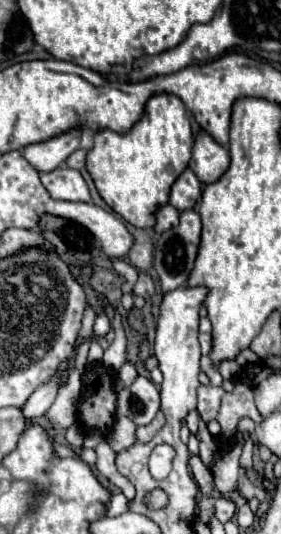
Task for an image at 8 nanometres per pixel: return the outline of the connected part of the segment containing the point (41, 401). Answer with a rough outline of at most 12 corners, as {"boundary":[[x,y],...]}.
{"boundary":[[57,378],[31,394],[21,408],[27,422],[43,416],[53,404]]}

